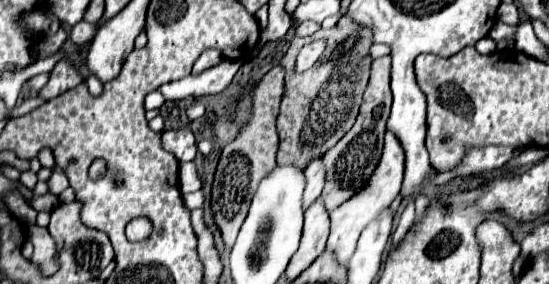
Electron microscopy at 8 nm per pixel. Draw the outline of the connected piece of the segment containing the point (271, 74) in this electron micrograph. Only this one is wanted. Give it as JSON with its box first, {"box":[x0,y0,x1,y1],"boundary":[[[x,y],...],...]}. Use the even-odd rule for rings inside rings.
{"box":[211,68,283,248],"boundary":[[[273,68],[269,70],[259,84],[253,88],[251,94],[251,116],[249,120],[241,126],[241,132],[237,138],[227,144],[221,152],[217,170],[215,170],[215,180],[211,186],[211,210],[213,210],[213,220],[221,230],[221,238],[225,242],[225,248],[231,248],[235,244],[235,236],[245,222],[247,210],[251,206],[251,198],[259,186],[259,182],[275,170],[275,152],[279,146],[279,138],[275,132],[275,120],[279,114],[279,102],[283,94],[283,68]]]}

